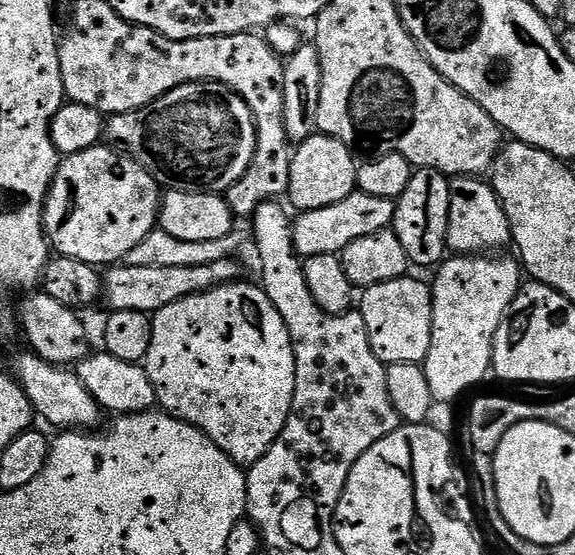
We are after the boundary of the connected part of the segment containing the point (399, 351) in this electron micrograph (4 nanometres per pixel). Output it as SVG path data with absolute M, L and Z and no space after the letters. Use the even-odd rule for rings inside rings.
M412 276L368 286L362 291L361 313L373 352L387 366L423 363L431 343L431 286Z

